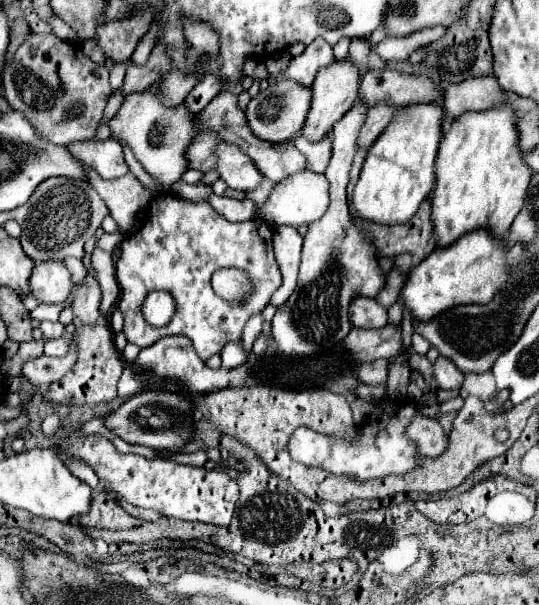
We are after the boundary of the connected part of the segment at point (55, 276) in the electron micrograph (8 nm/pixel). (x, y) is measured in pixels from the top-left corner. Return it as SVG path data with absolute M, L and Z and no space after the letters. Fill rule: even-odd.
M50 260L34 266L30 276L32 294L44 304L64 304L74 290L74 282L64 262Z

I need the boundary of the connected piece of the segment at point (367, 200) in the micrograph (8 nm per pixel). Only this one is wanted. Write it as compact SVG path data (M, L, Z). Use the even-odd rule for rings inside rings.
M412 104L400 108L394 120L370 146L352 202L360 218L376 224L404 224L436 184L434 156L442 138L444 110L434 104Z

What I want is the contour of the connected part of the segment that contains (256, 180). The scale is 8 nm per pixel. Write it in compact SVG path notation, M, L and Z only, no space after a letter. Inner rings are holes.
M222 142L216 148L216 154L218 154L216 170L230 188L242 192L250 192L258 188L264 176L260 174L256 164L252 164L252 160L248 160L248 156L240 152L240 148L236 148L236 144Z

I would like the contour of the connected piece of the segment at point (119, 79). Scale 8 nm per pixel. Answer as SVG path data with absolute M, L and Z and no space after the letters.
M124 60L124 62L116 62L116 64L112 66L112 70L110 70L110 84L112 84L114 90L122 88L124 76L126 76L126 70L128 70L130 64L132 64L130 60Z

